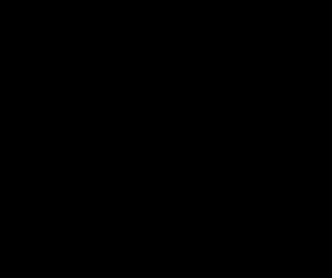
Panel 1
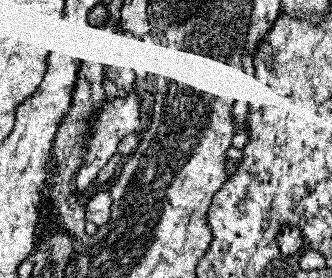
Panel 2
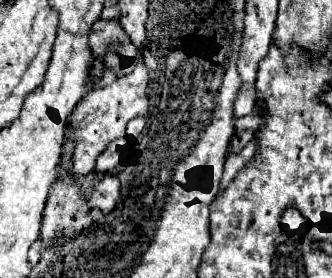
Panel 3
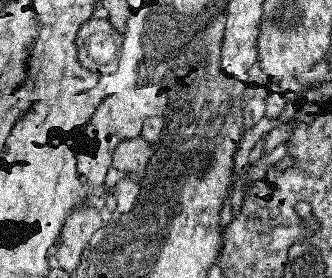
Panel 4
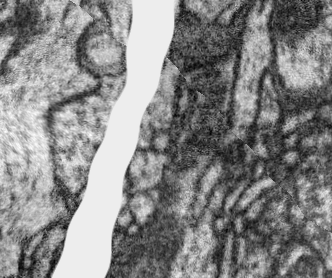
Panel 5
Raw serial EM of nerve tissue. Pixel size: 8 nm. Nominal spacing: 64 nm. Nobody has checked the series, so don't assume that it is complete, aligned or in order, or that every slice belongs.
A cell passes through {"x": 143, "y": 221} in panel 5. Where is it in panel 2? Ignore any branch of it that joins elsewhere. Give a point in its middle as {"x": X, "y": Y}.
{"x": 97, "y": 211}

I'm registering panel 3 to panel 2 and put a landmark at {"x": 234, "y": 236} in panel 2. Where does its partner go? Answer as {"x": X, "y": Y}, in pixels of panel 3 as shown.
{"x": 238, "y": 225}

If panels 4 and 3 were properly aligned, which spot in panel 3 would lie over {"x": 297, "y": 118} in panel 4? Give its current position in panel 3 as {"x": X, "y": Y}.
{"x": 282, "y": 118}

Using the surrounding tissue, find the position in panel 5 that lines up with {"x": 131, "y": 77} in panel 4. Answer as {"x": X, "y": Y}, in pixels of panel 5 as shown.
{"x": 167, "y": 88}

